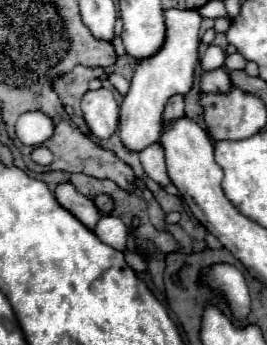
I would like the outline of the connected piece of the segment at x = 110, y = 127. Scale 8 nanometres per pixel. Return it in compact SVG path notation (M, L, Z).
M100 87L96 91L88 91L82 97L82 111L90 131L100 137L108 139L118 127L118 103L110 89Z

